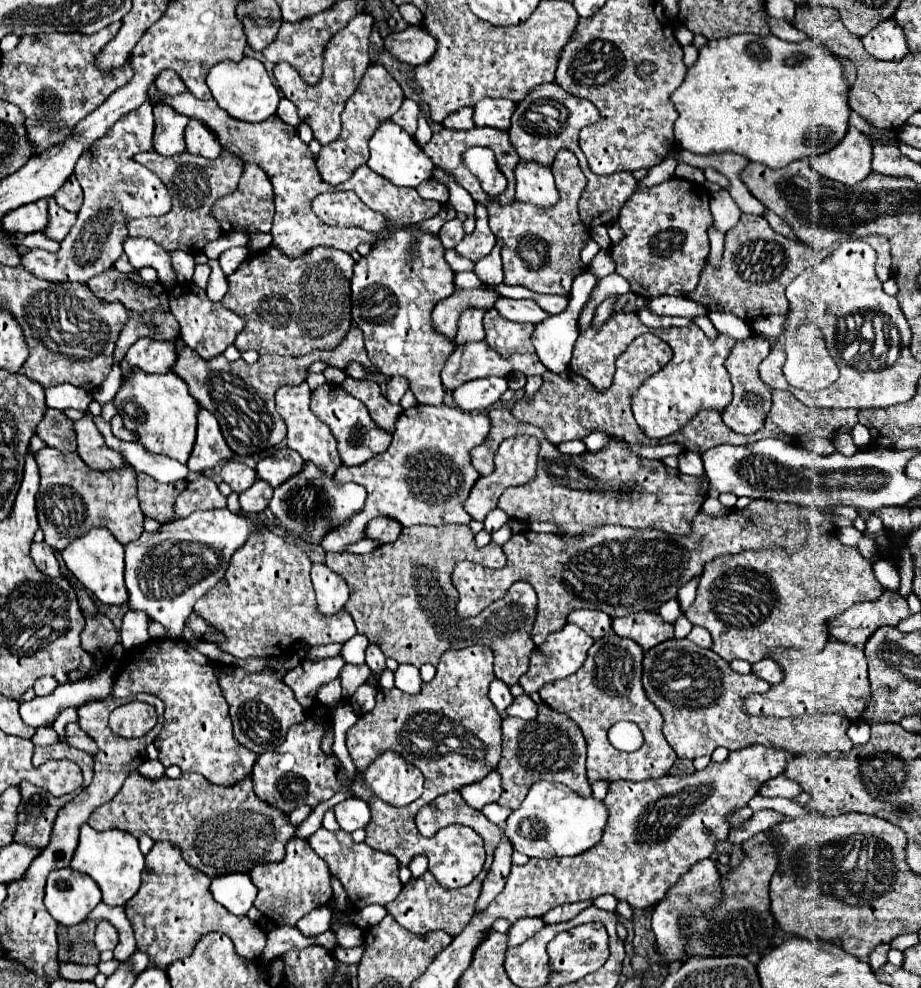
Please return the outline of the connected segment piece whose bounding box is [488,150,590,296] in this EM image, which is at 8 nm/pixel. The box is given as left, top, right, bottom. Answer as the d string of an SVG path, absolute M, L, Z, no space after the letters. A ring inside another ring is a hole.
M560 150L554 164L556 188L560 190L560 202L554 208L536 208L514 200L508 206L488 204L488 224L492 234L502 240L504 284L524 286L540 294L568 296L572 282L586 270L580 260L580 248L588 240L588 228L580 222L576 204L586 188L586 176L578 166L578 158L570 150Z

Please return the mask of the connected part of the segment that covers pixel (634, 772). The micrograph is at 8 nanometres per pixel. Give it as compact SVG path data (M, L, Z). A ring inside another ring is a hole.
M610 634L602 640L596 640L588 650L584 666L558 682L546 684L538 694L540 698L556 712L570 716L582 730L588 744L588 762L586 776L594 784L598 780L616 782L616 780L648 780L666 776L676 760L676 752L666 742L662 734L662 714L646 698L642 688L642 648L630 638L620 638ZM630 720L636 722L644 734L644 744L636 752L616 750L608 742L608 730L614 722Z

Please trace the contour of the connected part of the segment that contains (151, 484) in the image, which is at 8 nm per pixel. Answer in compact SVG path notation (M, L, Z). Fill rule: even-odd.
M140 472L138 474L138 498L140 498L144 516L148 516L160 524L174 522L176 520L176 514L172 514L174 502L176 502L174 498L180 496L180 492L186 484L188 484L186 480L160 484L152 476Z

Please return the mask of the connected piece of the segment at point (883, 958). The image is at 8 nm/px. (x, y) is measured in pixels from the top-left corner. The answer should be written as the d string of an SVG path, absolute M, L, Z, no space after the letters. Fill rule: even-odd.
M880 944L880 946L876 946L876 950L874 950L874 952L870 954L870 958L868 958L872 970L878 970L882 964L888 962L888 952L890 952L890 946L888 946L888 944Z

